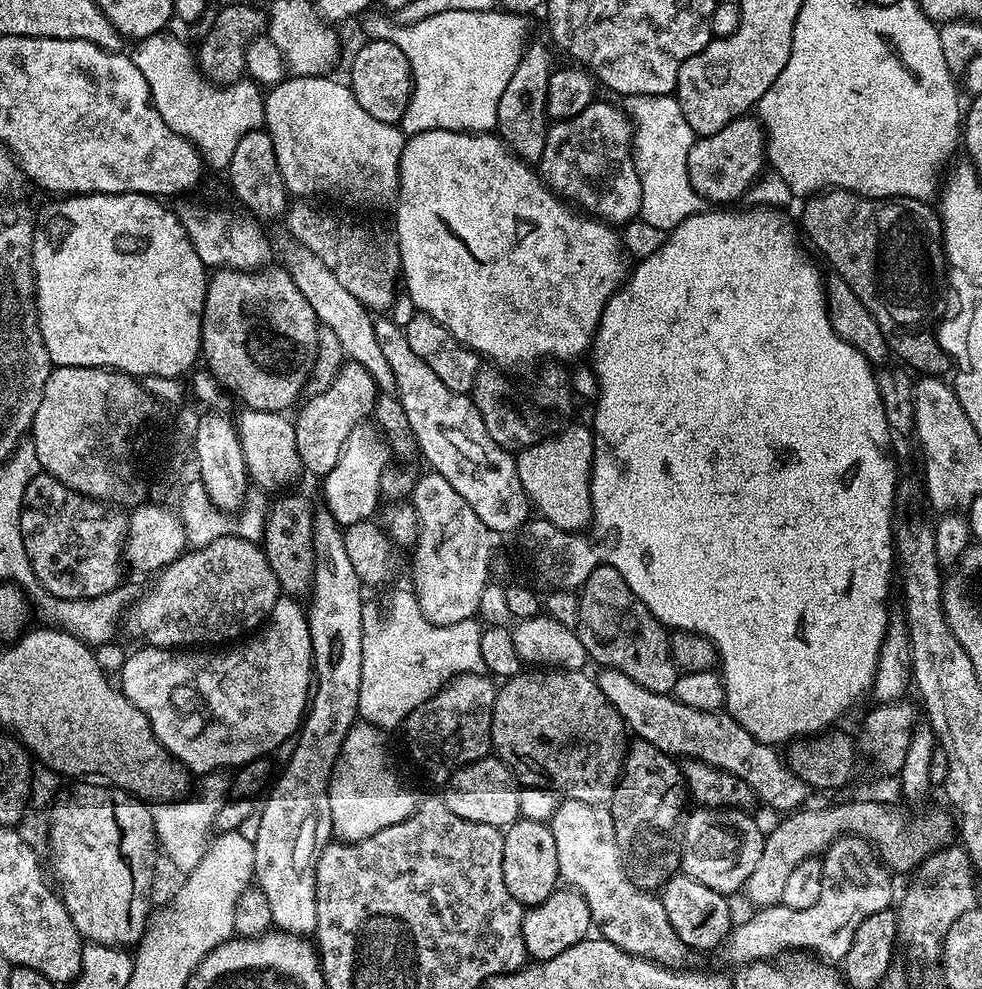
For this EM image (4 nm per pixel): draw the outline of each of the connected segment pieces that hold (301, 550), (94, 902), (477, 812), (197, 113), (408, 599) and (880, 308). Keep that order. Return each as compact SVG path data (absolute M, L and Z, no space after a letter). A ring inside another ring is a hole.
M284 494L267 511L262 537L262 549L277 578L281 589L291 596L307 593L311 587L313 566L315 564L315 536L313 518L315 516L308 499L302 496Z
M104 782L77 784L80 785L68 793L65 791L57 795L50 808L52 821L48 824L48 848L52 851L52 868L60 879L59 891L64 905L85 941L113 946L135 945L146 932L144 927L148 924L147 896L152 888L152 859L156 852L158 856L152 808L129 792Z
M485 758L453 772L443 785L442 799L446 807L454 810L454 814L458 814L458 818L482 822L486 826L504 830L515 820L521 819L519 806L521 787L516 775L501 760Z
M162 31L139 41L133 47L136 49L131 49L130 52L134 66L138 70L142 70L142 78L146 78L152 105L158 110L162 122L166 122L166 126L170 126L170 130L174 130L179 136L189 138L204 136L202 150L207 159L223 161L234 150L234 146L238 146L238 142L242 142L242 138L246 138L246 134L264 128L265 93L262 91L261 85L248 78L241 78L234 81L233 84L223 86L207 79L198 67L198 60L193 49L191 52L182 41L175 40L174 37L168 35L167 31Z
M415 591L396 592L388 600L388 609L379 612L372 602L365 603L362 614L362 686L358 686L358 710L361 721L375 728L399 729L415 708L422 706L444 687L454 676L467 676L484 672L482 662L482 624L479 619L454 622L450 626L438 626L422 614Z
M834 187L817 192L805 204L808 205L804 208L803 235L808 235L820 247L821 254L828 259L828 268L845 280L877 320L888 340L889 349L895 355L897 352L905 360L901 361L917 373L944 374L947 368L949 371L950 357L941 350L933 329L927 328L932 319L937 319L936 300L932 296L942 295L944 288L946 292L944 229L940 227L939 211L931 203L914 198L893 196L887 200L872 200L868 196Z

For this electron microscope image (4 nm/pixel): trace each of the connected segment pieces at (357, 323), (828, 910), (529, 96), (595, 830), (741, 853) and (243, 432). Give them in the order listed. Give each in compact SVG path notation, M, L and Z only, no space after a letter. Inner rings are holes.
M295 242L289 245L284 252L282 267L290 274L294 286L302 290L302 298L310 302L310 310L314 310L317 321L338 334L338 342L342 345L345 357L353 364L366 366L381 393L391 393L396 387L394 372L390 370L390 362L386 362L386 354L382 354L382 346L378 346L376 341L374 318L369 309L362 302L358 302L358 298L354 298L354 294L350 294L350 290L346 290L346 286L338 282L338 278L334 278L330 269L322 266L322 260L306 245Z
M860 836L838 837L822 856L822 895L818 902L806 910L790 910L790 906L781 903L756 908L745 924L737 923L728 933L729 958L736 966L743 966L754 960L772 960L779 957L776 956L779 952L788 952L791 948L805 948L808 951L805 953L821 961L843 961L858 926L862 926L870 914L878 914L878 910L893 903L893 877L879 859L868 857L873 852L872 845Z
M529 43L514 74L510 74L510 82L506 82L506 90L502 90L502 98L498 98L495 131L522 160L538 162L542 158L542 150L546 150L550 123L546 110L546 90L553 70L551 54L540 44Z
M563 799L551 818L554 842L558 849L558 870L561 881L572 891L582 894L586 904L590 906L593 925L600 928L599 935L605 940L614 942L626 954L652 960L665 966L680 966L684 959L690 956L690 950L674 934L674 926L670 926L670 918L666 918L666 910L662 906L659 895L647 888L639 888L628 876L624 867L624 859L618 846L618 838L614 838L614 818L611 811L602 804L587 804L577 800Z
M697 807L696 812L689 811L682 820L682 835L680 837L680 866L683 875L694 878L698 882L702 882L702 886L710 886L710 890L718 890L725 894L739 893L743 889L744 884L750 878L750 874L754 874L754 866L758 866L758 858L762 858L762 846L766 835L765 829L760 829L760 824L752 816L747 816L747 811L739 808L702 808Z
M244 408L241 415L236 418L237 432L239 434L239 442L242 448L242 458L246 462L246 470L248 471L248 479L257 489L269 490L268 488L284 488L280 490L288 490L292 483L295 482L299 476L302 476L302 469L300 467L300 459L298 458L298 438L296 437L296 425L291 419L287 420L287 415L278 412L263 412L262 410L254 410L253 408Z

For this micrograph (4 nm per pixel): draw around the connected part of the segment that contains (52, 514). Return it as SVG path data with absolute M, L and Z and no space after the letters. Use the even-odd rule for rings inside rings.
M35 476L22 498L20 533L36 580L57 600L98 598L121 587L120 564L122 568L128 517L123 507L92 500L70 490L58 478Z

